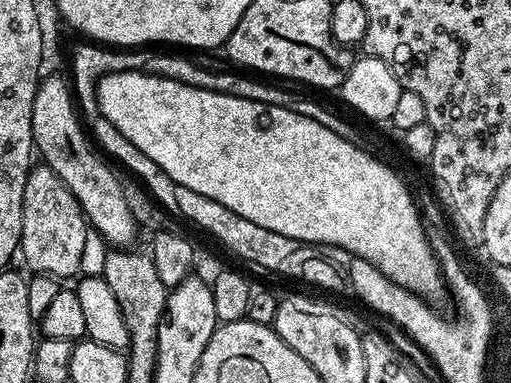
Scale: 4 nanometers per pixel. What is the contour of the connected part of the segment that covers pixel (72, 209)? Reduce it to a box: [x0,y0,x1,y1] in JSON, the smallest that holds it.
[20,166,88,277]

